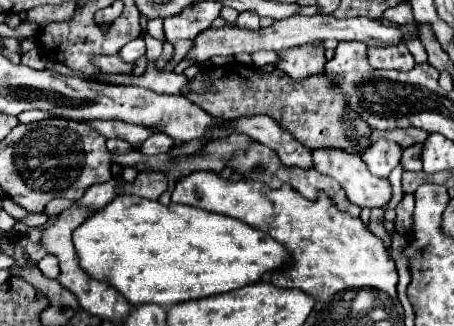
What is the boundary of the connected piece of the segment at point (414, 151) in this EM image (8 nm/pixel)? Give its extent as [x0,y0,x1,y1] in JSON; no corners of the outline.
[401,144,421,170]

